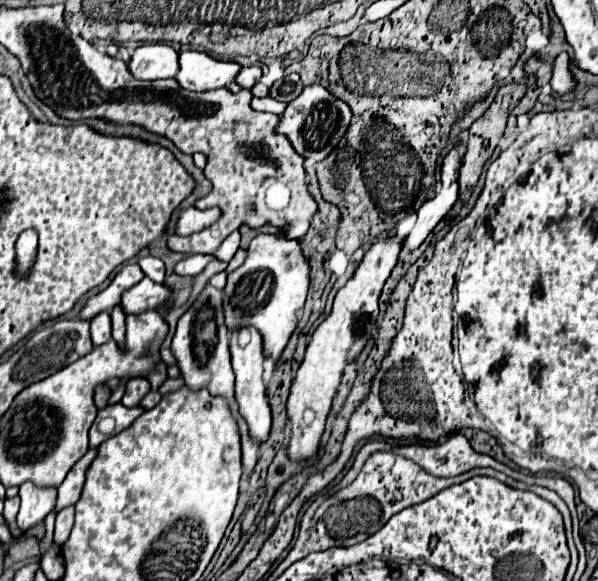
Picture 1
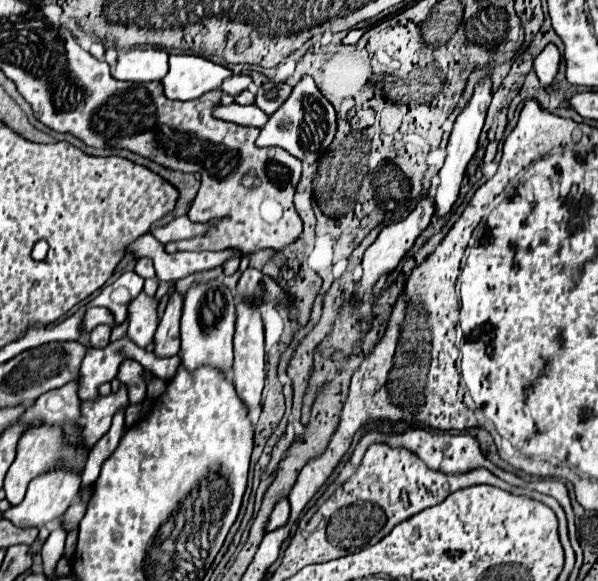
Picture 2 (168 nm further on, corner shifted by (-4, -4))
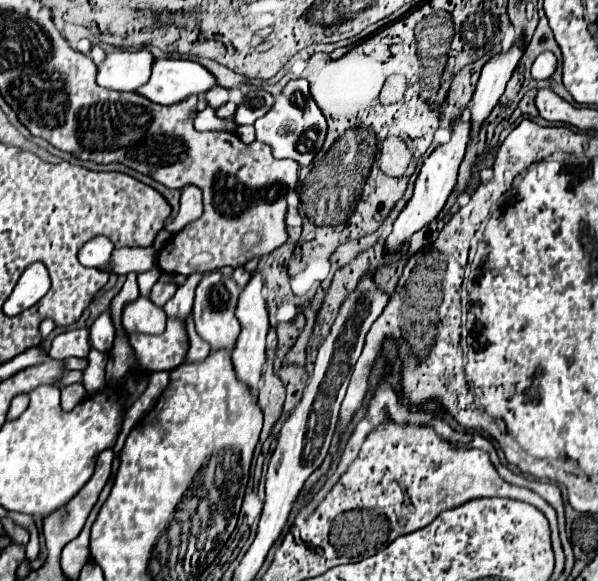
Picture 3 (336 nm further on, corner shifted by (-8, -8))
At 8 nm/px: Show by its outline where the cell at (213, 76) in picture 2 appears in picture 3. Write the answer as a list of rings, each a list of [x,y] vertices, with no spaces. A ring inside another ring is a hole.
[[[162,58],[156,60],[148,84],[140,86],[138,92],[148,96],[148,100],[170,106],[190,98],[192,94],[204,94],[214,86],[216,76],[198,62]]]

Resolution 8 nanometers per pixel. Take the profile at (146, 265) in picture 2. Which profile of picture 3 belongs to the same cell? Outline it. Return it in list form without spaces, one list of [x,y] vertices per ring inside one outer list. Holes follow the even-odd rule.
[[[154,246],[146,248],[118,248],[112,254],[112,272],[116,274],[128,274],[128,272],[148,272],[156,266],[156,254],[158,250]]]

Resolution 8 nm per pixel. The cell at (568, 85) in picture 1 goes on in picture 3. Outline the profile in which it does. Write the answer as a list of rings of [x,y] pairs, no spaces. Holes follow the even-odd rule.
[[[542,52],[532,64],[534,80],[548,80],[556,70],[556,56],[552,52]]]

